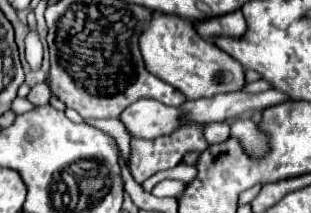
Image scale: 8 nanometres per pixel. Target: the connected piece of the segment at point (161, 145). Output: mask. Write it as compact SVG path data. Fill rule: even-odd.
M189 122L189 124L181 124L177 130L173 130L173 134L159 136L153 140L131 138L129 170L133 178L139 184L143 184L155 172L177 166L187 152L207 150L203 130L205 124Z

